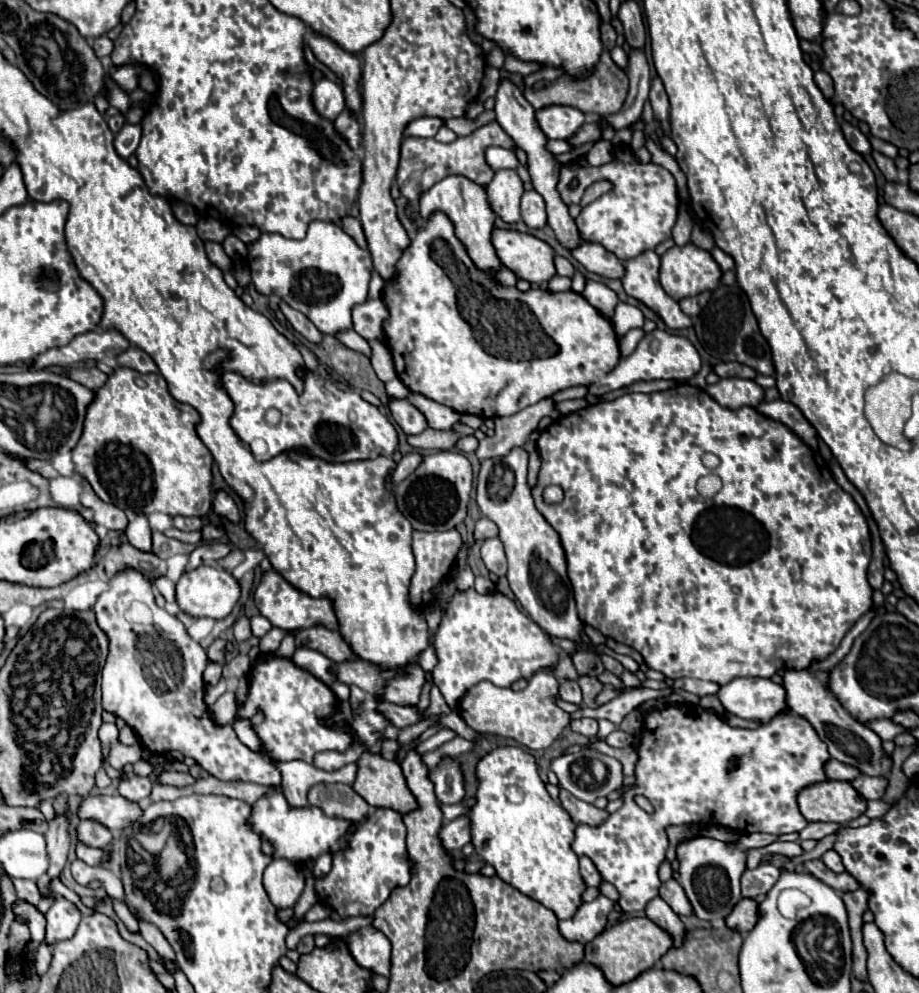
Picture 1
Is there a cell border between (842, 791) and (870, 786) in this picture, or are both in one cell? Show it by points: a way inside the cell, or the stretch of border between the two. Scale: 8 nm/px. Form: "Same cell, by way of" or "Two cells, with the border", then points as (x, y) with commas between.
Two cells, with the border (851, 782), (851, 785), (853, 785), (853, 787), (855, 787), (855, 789), (868, 801)

